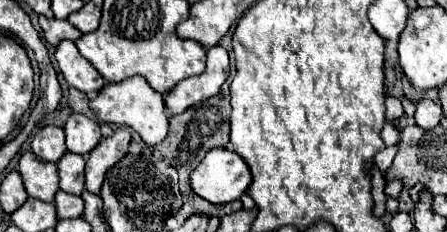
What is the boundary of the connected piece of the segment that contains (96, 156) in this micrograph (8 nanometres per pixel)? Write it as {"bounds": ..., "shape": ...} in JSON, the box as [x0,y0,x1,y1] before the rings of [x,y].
{"bounds":[86,128,130,194],"shape":[[[118,128],[114,136],[102,138],[98,142],[98,146],[88,154],[86,160],[86,190],[90,190],[92,194],[100,192],[106,172],[128,152],[128,144],[130,144],[128,128]]]}

